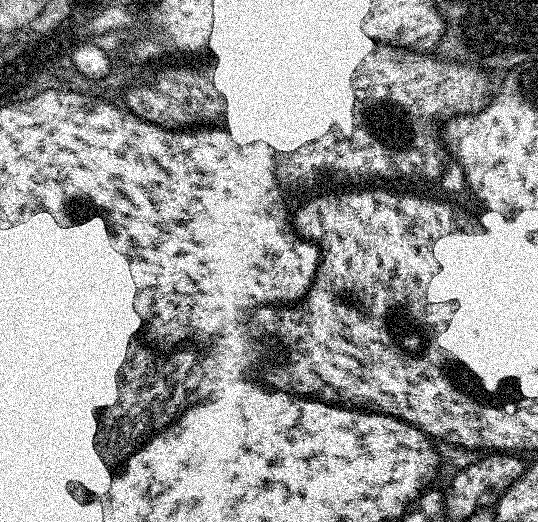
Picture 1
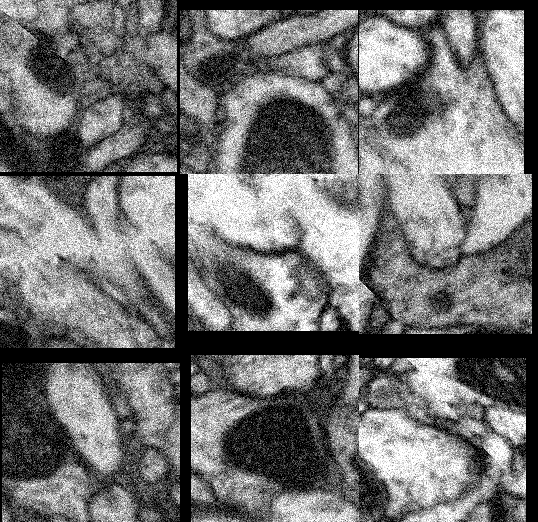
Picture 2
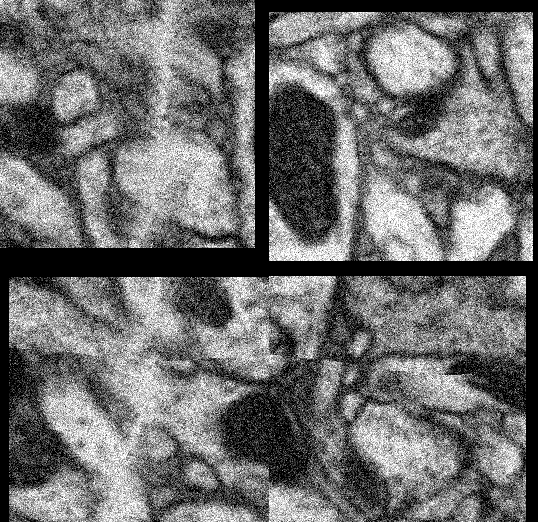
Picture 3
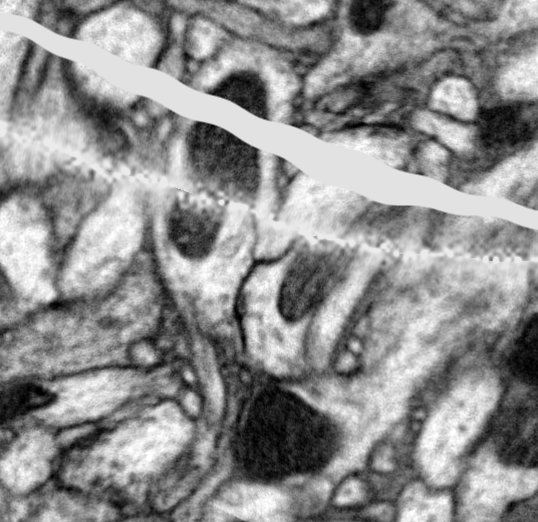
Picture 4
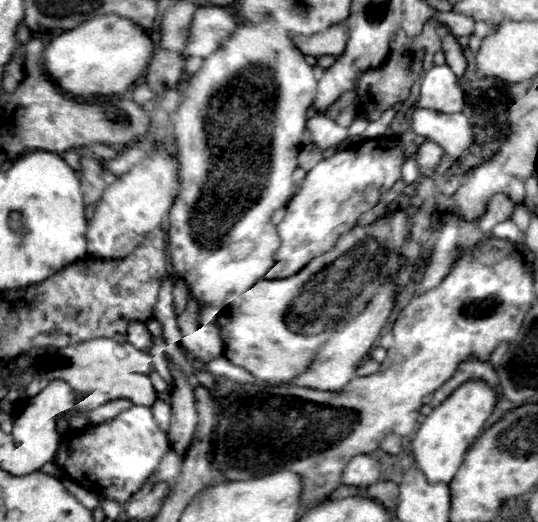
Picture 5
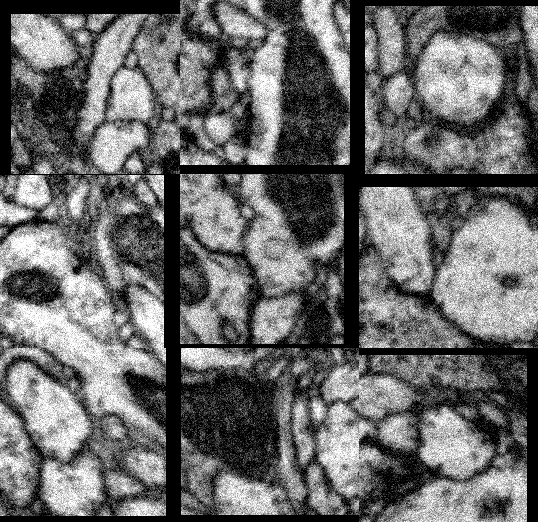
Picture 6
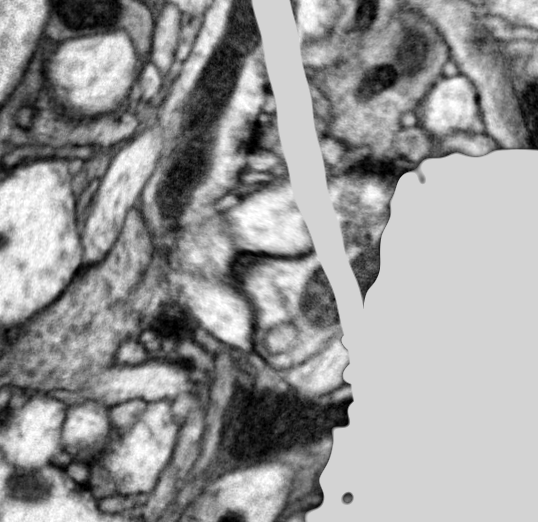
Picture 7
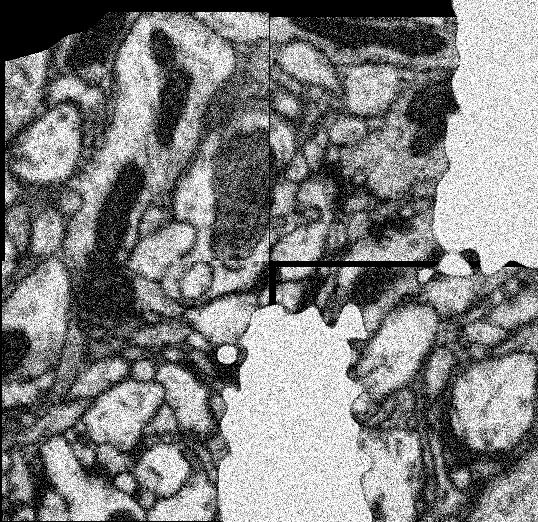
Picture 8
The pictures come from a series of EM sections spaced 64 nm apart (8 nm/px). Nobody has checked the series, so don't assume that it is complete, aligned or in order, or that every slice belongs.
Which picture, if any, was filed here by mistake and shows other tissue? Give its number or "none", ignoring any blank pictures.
1

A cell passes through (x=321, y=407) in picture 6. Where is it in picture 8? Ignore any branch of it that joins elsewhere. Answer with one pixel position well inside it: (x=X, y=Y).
(x=143, y=370)

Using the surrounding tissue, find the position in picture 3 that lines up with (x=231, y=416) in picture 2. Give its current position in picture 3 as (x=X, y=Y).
(x=226, y=399)

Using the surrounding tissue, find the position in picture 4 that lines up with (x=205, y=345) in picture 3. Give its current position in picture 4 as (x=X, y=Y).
(x=301, y=341)

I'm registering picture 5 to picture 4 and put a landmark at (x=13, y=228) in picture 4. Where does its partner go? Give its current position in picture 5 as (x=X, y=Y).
(x=36, y=181)

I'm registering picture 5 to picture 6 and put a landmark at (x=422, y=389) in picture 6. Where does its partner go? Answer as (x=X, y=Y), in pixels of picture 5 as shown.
(x=75, y=357)

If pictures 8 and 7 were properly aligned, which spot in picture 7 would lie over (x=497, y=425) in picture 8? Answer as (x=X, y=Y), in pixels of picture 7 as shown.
(x=70, y=74)

